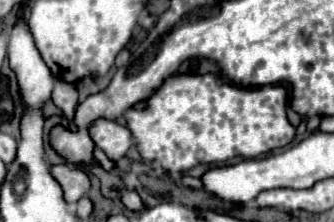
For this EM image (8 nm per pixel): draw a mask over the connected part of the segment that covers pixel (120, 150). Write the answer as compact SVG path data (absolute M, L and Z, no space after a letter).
M97 119L89 129L93 141L97 147L101 147L111 161L119 161L125 157L127 149L133 145L131 133L127 133L125 125L119 125L115 121Z

